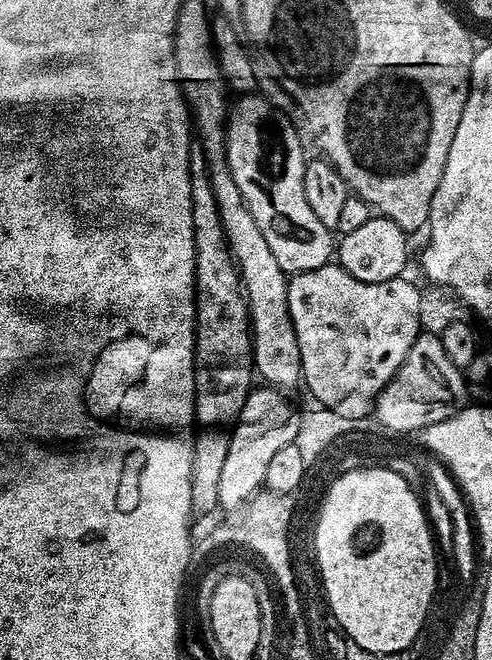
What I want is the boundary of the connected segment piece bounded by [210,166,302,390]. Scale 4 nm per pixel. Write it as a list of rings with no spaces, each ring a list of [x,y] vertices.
[[[227,166],[213,167],[210,175],[227,249],[239,271],[239,283],[247,300],[251,329],[250,360],[255,375],[260,375],[265,385],[277,390],[299,389],[302,384],[302,354],[298,350],[298,334],[294,334],[294,322],[290,318],[289,273],[278,266]]]

